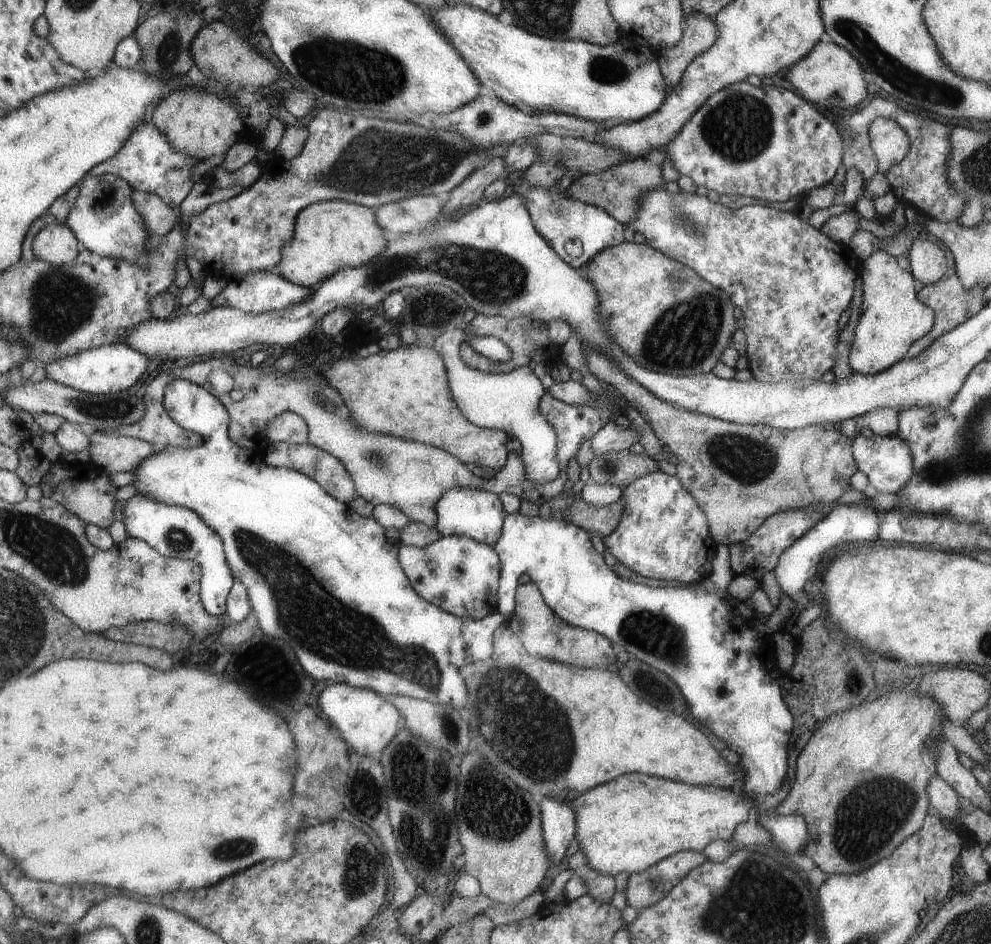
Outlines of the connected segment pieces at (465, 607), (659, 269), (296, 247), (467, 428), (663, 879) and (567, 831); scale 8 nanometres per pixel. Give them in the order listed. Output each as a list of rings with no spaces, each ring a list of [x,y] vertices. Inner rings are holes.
[[[454,534],[426,547],[400,545],[400,560],[417,594],[449,614],[483,618],[497,611],[501,563],[494,546]]]
[[[623,241],[606,248],[583,272],[598,290],[600,316],[614,342],[624,346],[638,366],[673,376],[708,374],[730,346],[736,330],[730,298],[647,243]]]
[[[342,200],[310,204],[297,214],[294,238],[282,244],[280,262],[273,271],[288,282],[314,288],[314,284],[322,283],[342,266],[362,266],[376,258],[386,248],[384,233],[372,208]]]
[[[401,344],[396,350],[380,349],[377,354],[370,355],[368,358],[359,358],[348,353],[341,359],[328,362],[328,371],[324,368],[322,374],[330,386],[339,388],[350,412],[354,414],[354,420],[366,432],[389,434],[402,440],[428,444],[428,446],[446,450],[470,467],[486,466],[496,472],[506,466],[509,459],[509,448],[506,447],[506,442],[510,437],[502,430],[481,428],[466,420],[449,390],[449,374],[444,360],[436,350],[433,350],[432,346]]]
[[[686,850],[672,854],[644,871],[632,873],[628,880],[627,904],[640,910],[661,902],[686,874],[706,861],[702,852]]]
[[[553,797],[540,798],[540,802],[546,854],[555,866],[562,862],[570,842],[575,838],[576,818],[571,808]]]

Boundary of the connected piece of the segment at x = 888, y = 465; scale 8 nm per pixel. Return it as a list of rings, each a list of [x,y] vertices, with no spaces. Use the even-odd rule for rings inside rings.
[[[862,434],[856,436],[853,440],[853,458],[857,462],[858,471],[863,472],[868,477],[869,483],[881,493],[896,494],[912,476],[911,451],[908,450],[906,442],[900,440],[897,435],[888,437],[875,435],[872,438],[866,438]]]

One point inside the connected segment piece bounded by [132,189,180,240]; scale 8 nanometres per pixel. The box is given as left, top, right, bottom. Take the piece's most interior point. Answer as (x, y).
(160, 217)

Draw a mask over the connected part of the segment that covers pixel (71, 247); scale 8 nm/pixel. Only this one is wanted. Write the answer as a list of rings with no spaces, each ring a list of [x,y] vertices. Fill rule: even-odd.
[[[60,222],[46,225],[34,240],[36,258],[55,265],[74,264],[83,248],[74,229]]]

